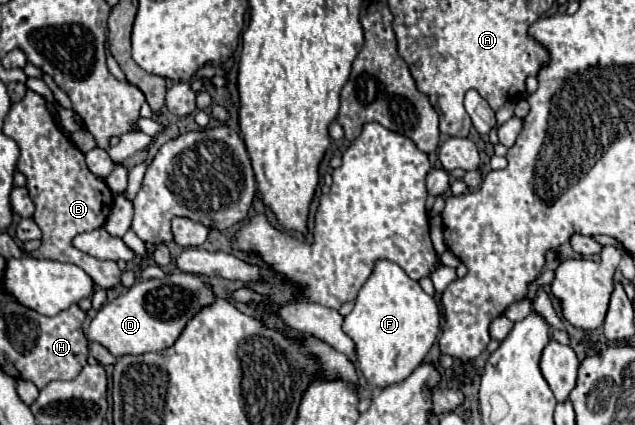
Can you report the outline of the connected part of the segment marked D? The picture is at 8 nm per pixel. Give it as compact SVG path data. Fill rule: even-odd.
M170 273L164 279L136 281L126 293L102 305L102 309L90 321L86 337L104 345L114 357L164 351L180 337L186 323L214 301L214 287L192 273Z

